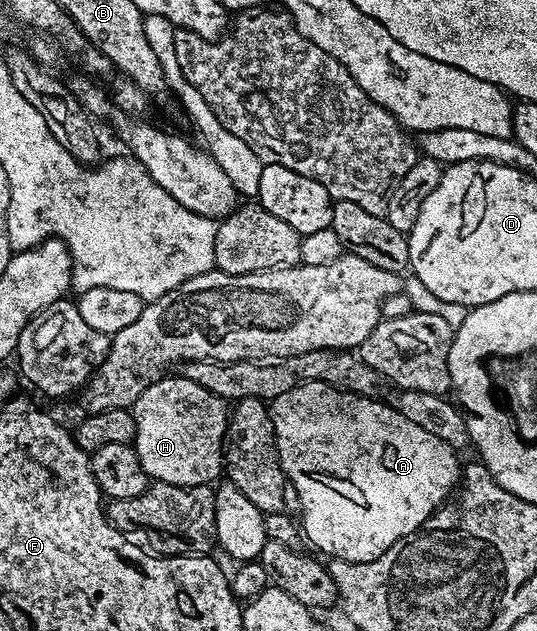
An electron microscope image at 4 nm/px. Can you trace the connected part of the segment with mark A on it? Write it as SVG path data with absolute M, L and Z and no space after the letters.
M302 383L271 400L270 410L276 434L276 452L295 498L296 495L300 498L300 515L304 518L304 521L302 520L303 534L311 544L313 542L320 549L321 556L332 555L333 560L345 559L348 563L365 563L382 557L382 553L386 553L390 545L394 545L402 537L418 530L440 508L441 503L453 494L454 488L459 484L462 463L461 460L456 460L457 452L454 448L446 441L434 437L434 433L426 433L426 429L414 425L414 421L406 421L406 417L402 417L395 406L388 404L387 407L386 404L380 402L376 399L366 399L359 395L345 393L326 383Z

